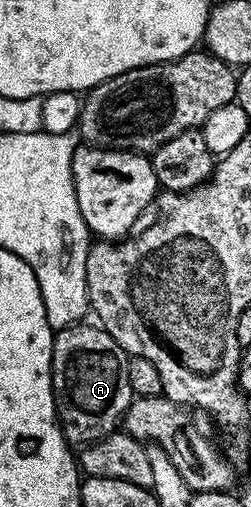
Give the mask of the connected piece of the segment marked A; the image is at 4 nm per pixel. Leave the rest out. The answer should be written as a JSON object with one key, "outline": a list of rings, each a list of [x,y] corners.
{"outline":[[[80,322],[60,328],[51,342],[51,385],[55,391],[55,410],[68,445],[86,446],[95,444],[120,427],[133,399],[129,386],[128,354],[123,347],[98,323]]]}

